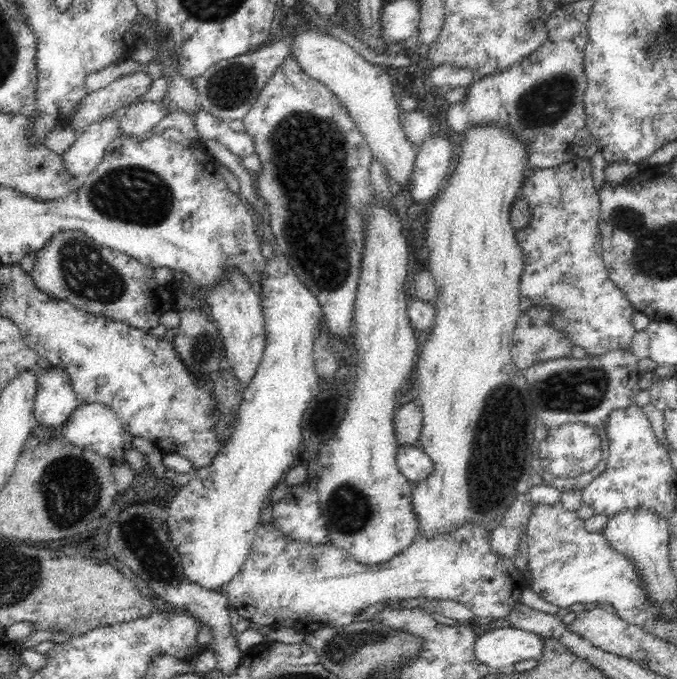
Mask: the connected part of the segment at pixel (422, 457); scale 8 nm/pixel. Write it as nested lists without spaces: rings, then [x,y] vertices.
[[[418,445],[399,447],[396,462],[400,473],[413,485],[430,476],[432,461]]]

